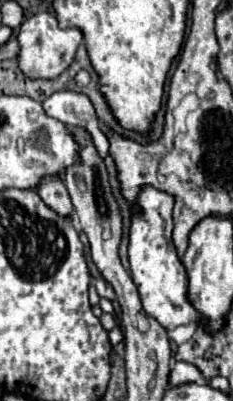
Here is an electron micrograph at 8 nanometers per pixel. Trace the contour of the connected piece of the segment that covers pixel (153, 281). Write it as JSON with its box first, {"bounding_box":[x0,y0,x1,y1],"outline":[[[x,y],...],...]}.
{"bounding_box":[128,187,196,331],"outline":[[[144,187],[138,197],[138,207],[144,209],[144,215],[132,219],[130,245],[128,245],[132,279],[140,291],[144,311],[150,317],[154,317],[166,331],[172,331],[178,325],[192,323],[196,311],[186,297],[188,275],[172,243],[172,227],[174,227],[172,205],[174,199],[168,193],[162,193],[152,187]]]}

